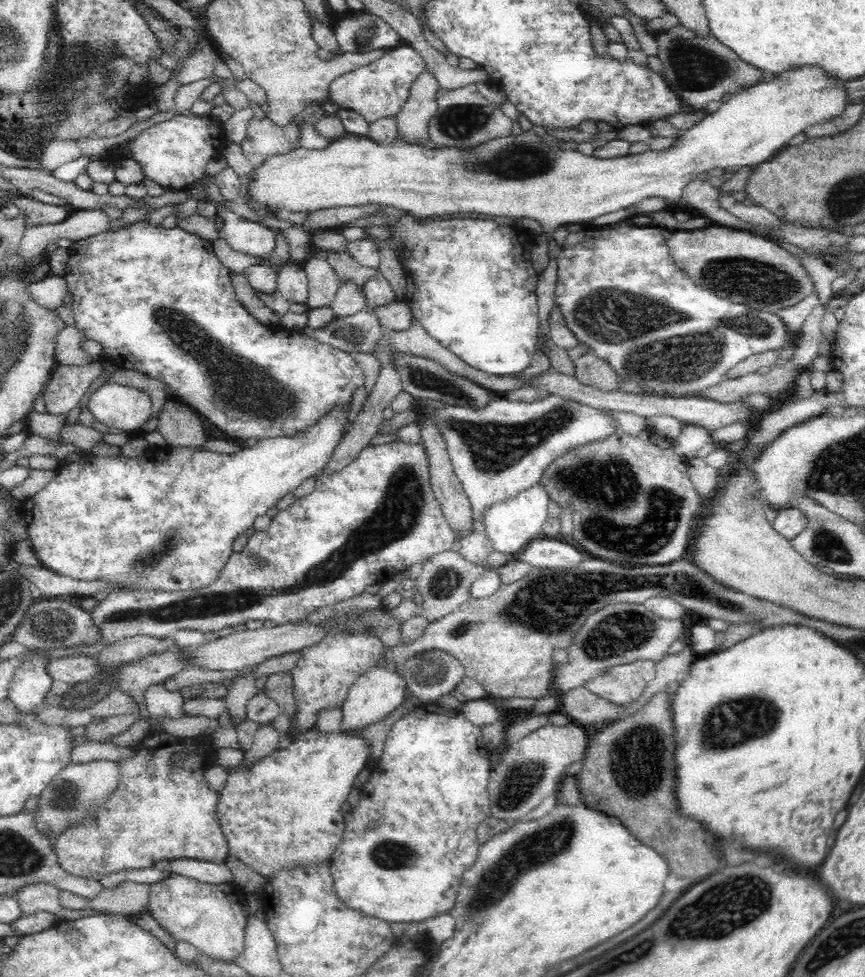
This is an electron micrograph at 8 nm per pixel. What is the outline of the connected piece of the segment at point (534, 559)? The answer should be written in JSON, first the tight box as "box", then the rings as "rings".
{"box":[513,535,583,568],"rings":[[[538,535],[532,537],[518,552],[513,554],[517,560],[525,561],[532,567],[568,568],[579,563],[583,558],[576,546],[566,538]]]}

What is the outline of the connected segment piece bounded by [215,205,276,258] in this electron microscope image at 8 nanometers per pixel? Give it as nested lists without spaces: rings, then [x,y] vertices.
[[[218,205],[216,213],[222,217],[224,225],[220,232],[223,238],[236,251],[250,256],[268,257],[276,248],[276,231],[268,224],[252,222],[236,212],[232,212],[226,205]]]

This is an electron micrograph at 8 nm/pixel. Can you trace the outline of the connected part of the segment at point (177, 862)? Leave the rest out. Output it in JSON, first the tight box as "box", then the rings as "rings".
{"box":[168,858,234,883],"rings":[[[180,858],[168,861],[171,873],[184,873],[190,877],[196,877],[206,883],[223,883],[232,881],[234,872],[225,862],[216,863],[203,860]]]}

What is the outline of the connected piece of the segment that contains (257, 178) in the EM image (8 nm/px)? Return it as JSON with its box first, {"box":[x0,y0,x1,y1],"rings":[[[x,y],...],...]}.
{"box":[250,65,849,274],"rings":[[[792,65],[782,72],[771,75],[770,78],[764,78],[764,80],[756,81],[754,84],[741,89],[734,93],[727,101],[723,101],[723,104],[716,110],[716,112],[709,114],[706,118],[703,118],[696,126],[692,126],[687,131],[681,133],[676,139],[674,144],[664,151],[646,151],[637,155],[628,154],[621,157],[596,157],[593,154],[583,153],[579,149],[570,149],[570,147],[564,147],[557,142],[546,142],[544,138],[540,138],[538,134],[534,134],[532,131],[523,132],[514,136],[514,134],[508,133],[502,136],[492,138],[492,140],[486,140],[474,148],[448,148],[448,146],[442,146],[442,148],[429,148],[423,144],[418,143],[395,143],[392,145],[378,143],[374,141],[370,135],[360,136],[360,134],[350,134],[346,132],[344,136],[332,140],[321,149],[314,148],[294,148],[290,149],[284,154],[277,154],[276,156],[269,156],[254,172],[252,172],[252,182],[250,182],[250,195],[254,199],[258,199],[260,203],[266,203],[268,205],[268,212],[274,212],[274,210],[280,210],[284,208],[289,212],[307,212],[310,213],[313,210],[320,210],[321,208],[332,208],[337,206],[360,206],[368,204],[378,204],[383,206],[394,206],[410,213],[414,213],[416,216],[422,218],[428,217],[443,217],[444,214],[452,214],[455,212],[476,212],[478,214],[492,214],[492,216],[506,216],[519,220],[521,218],[533,218],[538,220],[542,225],[543,233],[540,236],[536,236],[534,240],[534,248],[532,248],[532,265],[534,270],[541,274],[541,271],[546,270],[550,256],[547,255],[548,240],[552,236],[552,232],[558,226],[567,225],[570,223],[581,223],[586,224],[598,216],[604,216],[610,212],[614,212],[620,209],[628,208],[628,206],[634,206],[638,204],[642,199],[646,197],[662,197],[667,200],[667,203],[681,204],[681,196],[683,194],[683,186],[686,186],[687,182],[690,182],[693,178],[701,177],[701,174],[708,172],[714,168],[726,169],[731,166],[754,166],[761,162],[766,162],[772,158],[780,149],[782,149],[787,142],[794,138],[796,134],[804,133],[804,130],[814,126],[814,124],[822,124],[822,122],[830,122],[834,118],[842,115],[844,110],[849,106],[848,102],[848,89],[846,89],[846,80],[838,79],[836,75],[832,75],[830,71],[826,71],[826,67],[822,65]]]}

